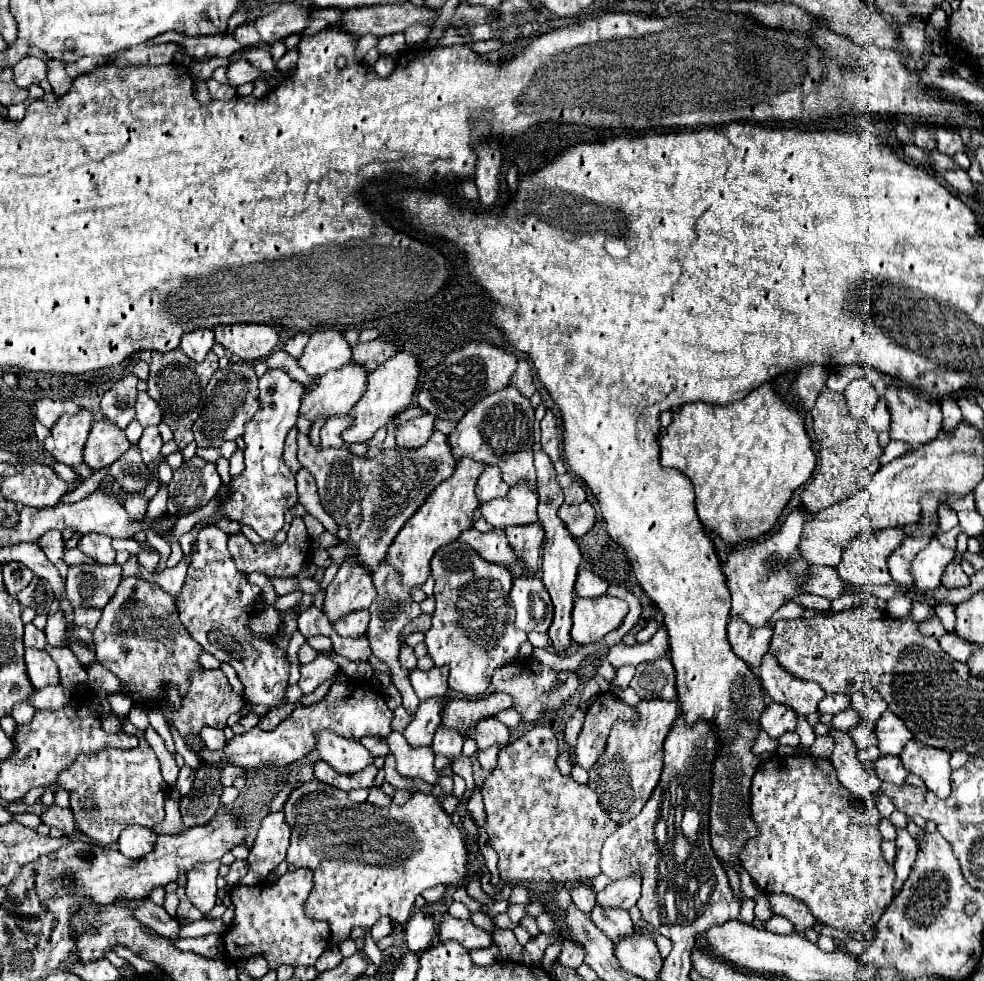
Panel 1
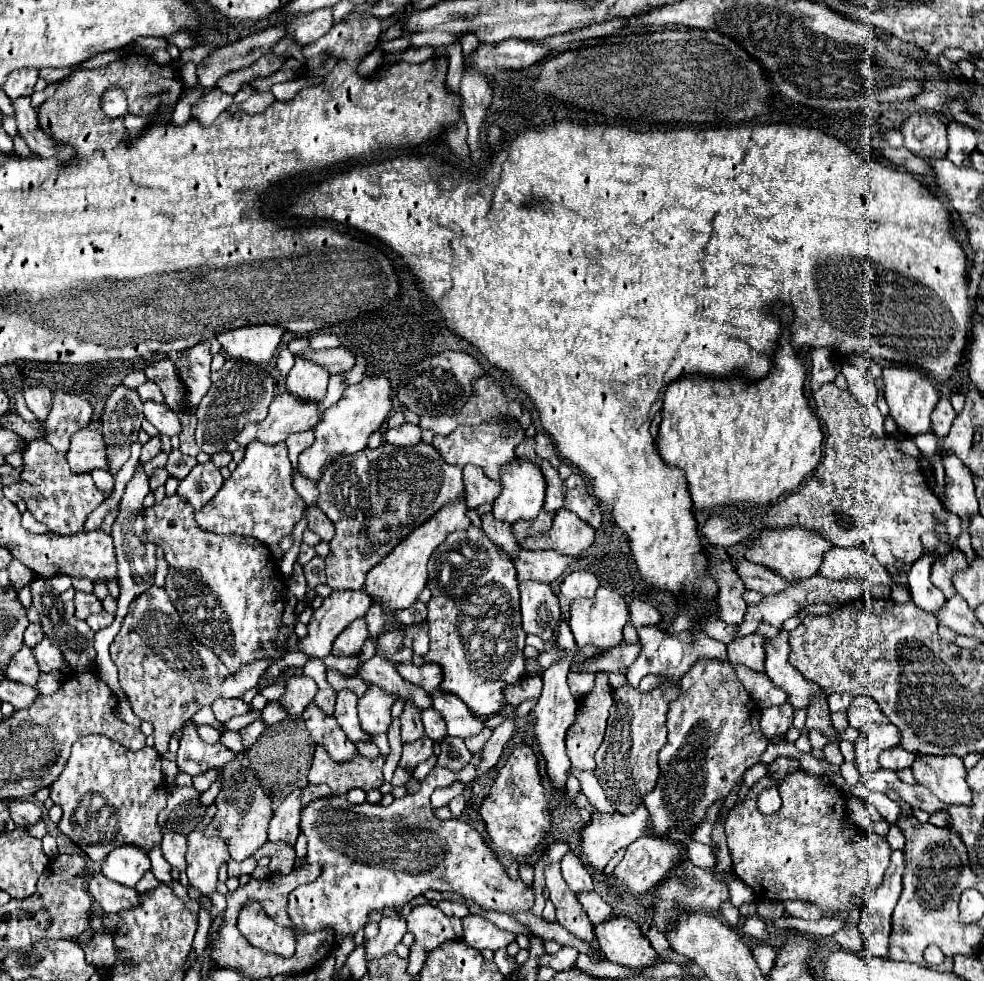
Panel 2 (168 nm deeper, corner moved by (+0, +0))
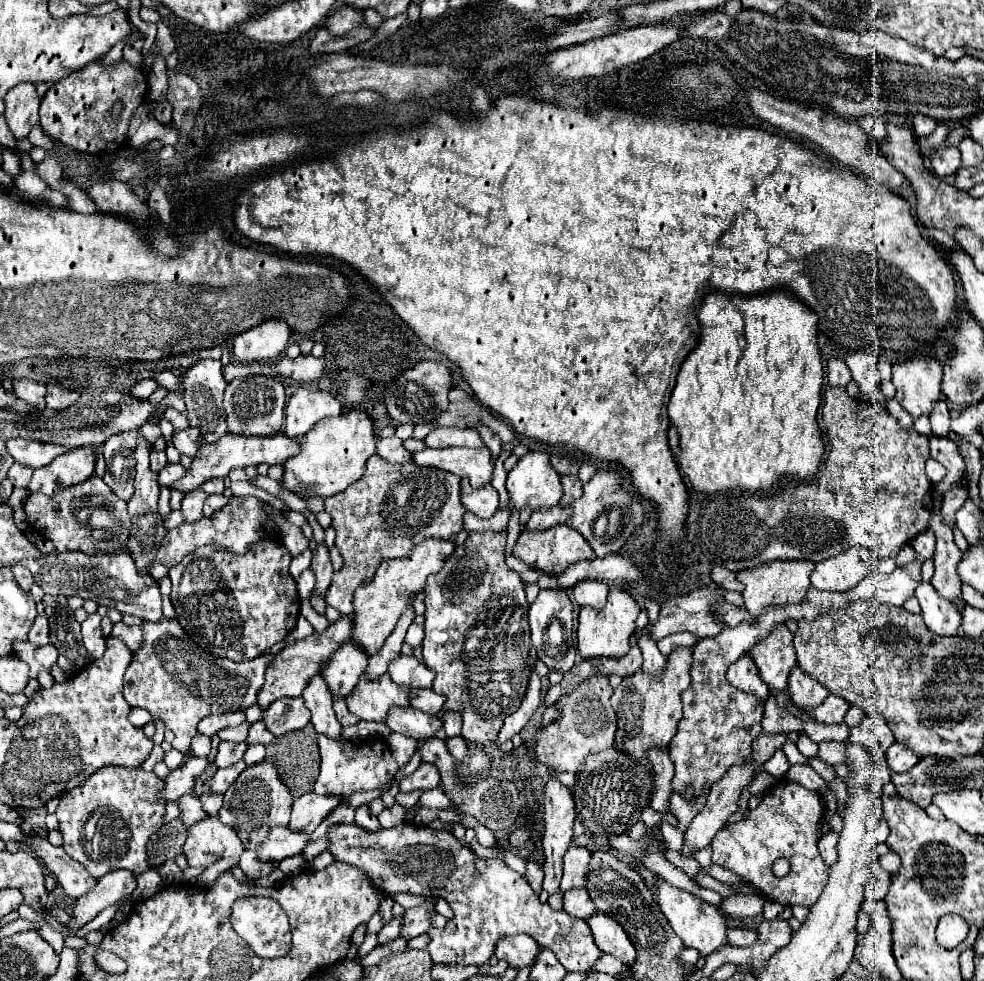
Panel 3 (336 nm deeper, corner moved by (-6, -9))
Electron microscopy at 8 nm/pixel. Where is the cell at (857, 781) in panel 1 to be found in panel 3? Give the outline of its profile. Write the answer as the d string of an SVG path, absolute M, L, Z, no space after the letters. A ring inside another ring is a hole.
M795 668L791 672L789 682L791 682L791 688L787 688L787 692L789 692L791 700L795 704L799 704L799 706L815 708L815 706L819 706L829 696L829 692L827 692L825 686L821 686L819 682L815 682L811 676L803 674L799 668Z

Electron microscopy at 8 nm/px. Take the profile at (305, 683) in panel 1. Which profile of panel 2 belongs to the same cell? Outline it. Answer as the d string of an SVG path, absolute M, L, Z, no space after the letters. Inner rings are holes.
M289 677L283 695L277 699L289 717L293 715L301 715L303 709L313 701L317 693L317 685L311 677Z

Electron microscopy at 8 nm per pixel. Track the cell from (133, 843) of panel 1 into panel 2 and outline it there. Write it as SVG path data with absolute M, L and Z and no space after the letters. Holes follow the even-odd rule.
M127 845L117 847L113 853L109 853L109 857L101 865L101 873L107 879L117 881L125 887L135 887L149 867L151 867L149 857L141 853L141 849L133 849Z

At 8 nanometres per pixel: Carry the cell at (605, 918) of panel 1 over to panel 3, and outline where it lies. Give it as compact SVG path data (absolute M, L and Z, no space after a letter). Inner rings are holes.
M569 890L563 894L563 910L575 918L587 920L591 914L595 914L595 904L591 902L591 896L587 890Z

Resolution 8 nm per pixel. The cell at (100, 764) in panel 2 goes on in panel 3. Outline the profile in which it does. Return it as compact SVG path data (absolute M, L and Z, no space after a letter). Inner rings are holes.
M103 766L95 770L87 782L61 794L55 814L63 834L63 850L97 880L119 868L135 874L149 870L147 842L151 834L163 826L167 808L167 800L159 796L163 786L163 778L143 768L127 770L125 766Z

